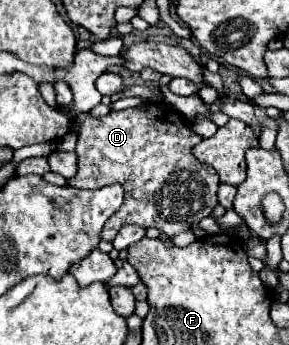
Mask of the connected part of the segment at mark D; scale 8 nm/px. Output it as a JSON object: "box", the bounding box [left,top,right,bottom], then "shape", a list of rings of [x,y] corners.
{"box":[71,102,219,242],"shape":[[[143,102],[137,108],[83,120],[75,148],[79,170],[71,186],[96,190],[119,182],[125,188],[123,212],[105,222],[101,240],[111,242],[125,224],[153,226],[165,236],[175,236],[211,216],[217,206],[219,176],[193,156],[191,150],[199,140],[203,138],[165,102]]]}

